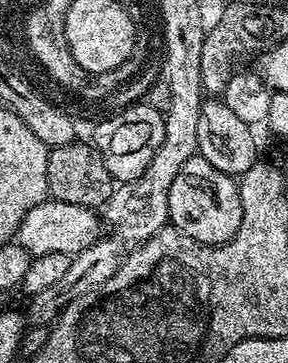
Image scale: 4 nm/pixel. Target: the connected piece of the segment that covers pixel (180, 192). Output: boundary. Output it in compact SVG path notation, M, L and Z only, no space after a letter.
M193 156L179 168L170 184L169 225L205 246L220 246L223 242L229 242L236 236L242 219L242 201L238 187L239 183L231 175L217 171L201 156Z

